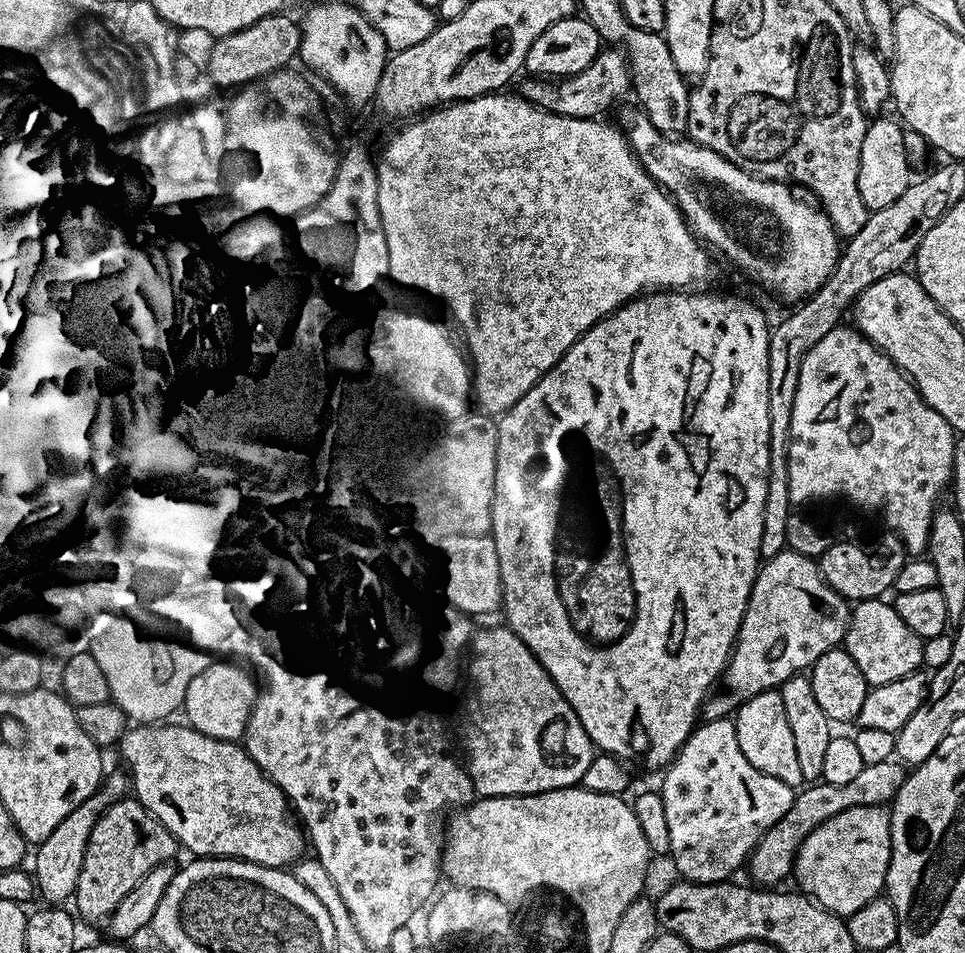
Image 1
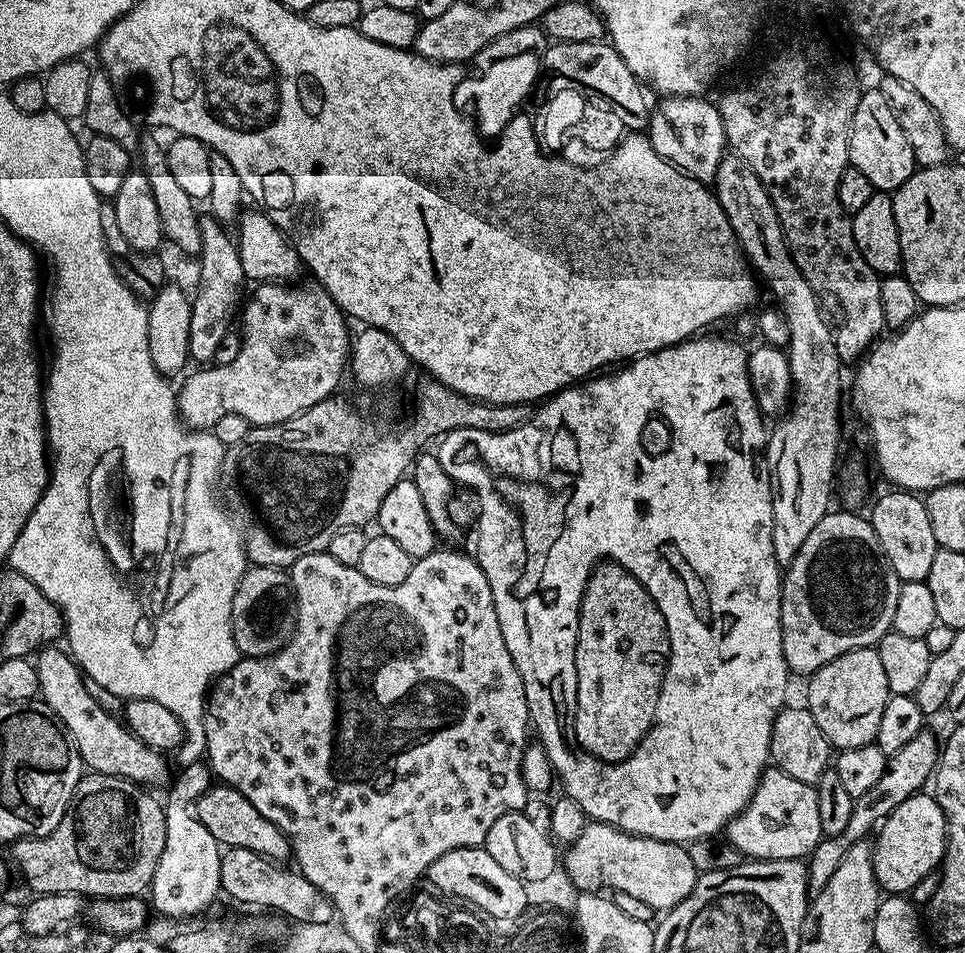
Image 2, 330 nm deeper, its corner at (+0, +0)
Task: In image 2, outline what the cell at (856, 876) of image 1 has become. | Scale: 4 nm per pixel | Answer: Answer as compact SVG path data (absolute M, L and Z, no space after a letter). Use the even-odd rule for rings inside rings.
M921 790L906 798L906 802L895 808L875 833L872 865L881 889L911 893L912 888L926 878L926 874L937 871L943 865L948 845L948 823L935 795L928 793L927 796L926 793Z

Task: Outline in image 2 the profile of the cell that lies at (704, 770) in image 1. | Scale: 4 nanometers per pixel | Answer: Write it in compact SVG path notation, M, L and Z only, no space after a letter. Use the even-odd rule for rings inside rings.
M775 766L765 768L750 802L726 829L728 843L740 851L741 857L753 860L798 860L807 857L823 836L815 787L798 782L798 778L790 778L790 774Z

